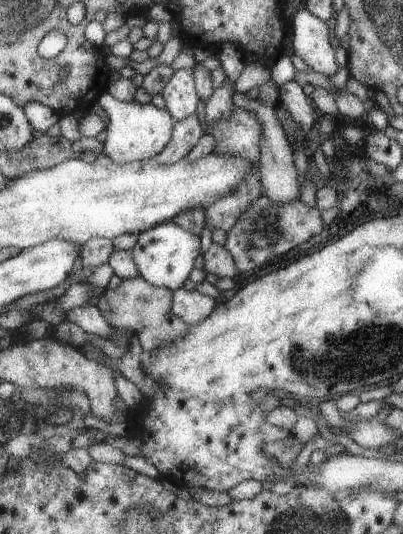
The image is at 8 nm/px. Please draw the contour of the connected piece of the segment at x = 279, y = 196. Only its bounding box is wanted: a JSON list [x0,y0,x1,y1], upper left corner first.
[232,91,299,204]

